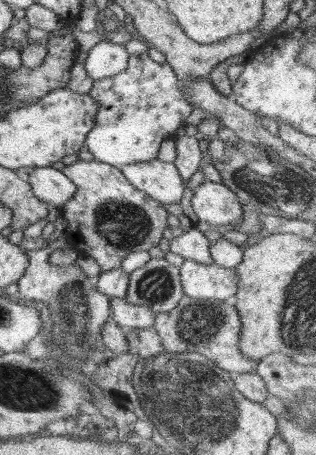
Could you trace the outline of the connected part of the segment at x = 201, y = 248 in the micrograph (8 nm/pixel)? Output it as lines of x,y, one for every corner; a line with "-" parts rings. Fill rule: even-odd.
197,227
184,231
182,235
172,238
169,251
179,254
185,260
196,261
202,264
212,264
210,252
211,242

